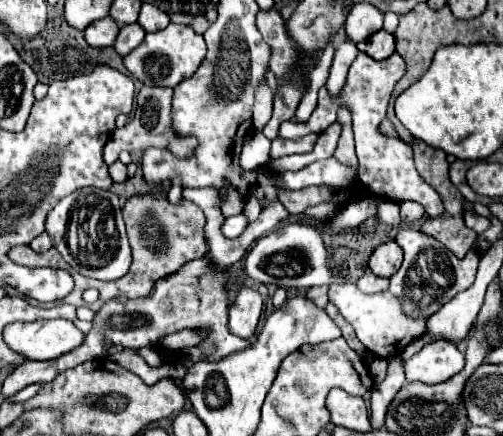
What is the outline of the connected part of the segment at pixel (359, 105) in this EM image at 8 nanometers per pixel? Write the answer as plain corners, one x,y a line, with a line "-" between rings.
360,52
350,66
346,84
340,90
340,94
330,96
326,85
322,86
318,92
318,106
316,106
314,114
310,116
310,120
306,124
282,124
278,130
278,136
286,138
286,140
300,140
302,136
306,136
310,132
320,134
330,124
336,122
336,114
338,114
340,106
346,106
352,114
356,154
358,154
358,162
360,162
360,170
358,170
360,184
366,190
370,190
370,194
376,198
388,198
394,202
398,202
398,200
400,202
404,202
404,200
420,202
426,208
426,214
430,218
438,218
444,214
444,204
442,204
438,192
426,180
422,180
422,176
414,168
412,148
408,144
404,144
400,138
386,138
378,132
378,124
386,118
390,94
392,94
396,82
402,78
404,70
406,70
406,62
400,54
392,54
390,58
378,62
378,60
372,60
368,54

